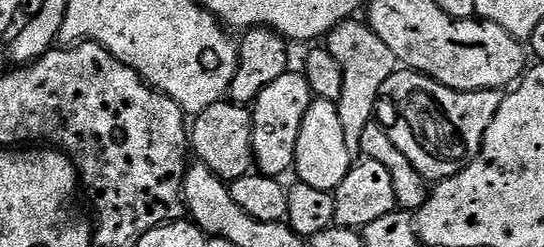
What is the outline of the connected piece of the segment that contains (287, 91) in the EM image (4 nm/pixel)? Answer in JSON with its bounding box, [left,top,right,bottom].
[253,71,314,179]

